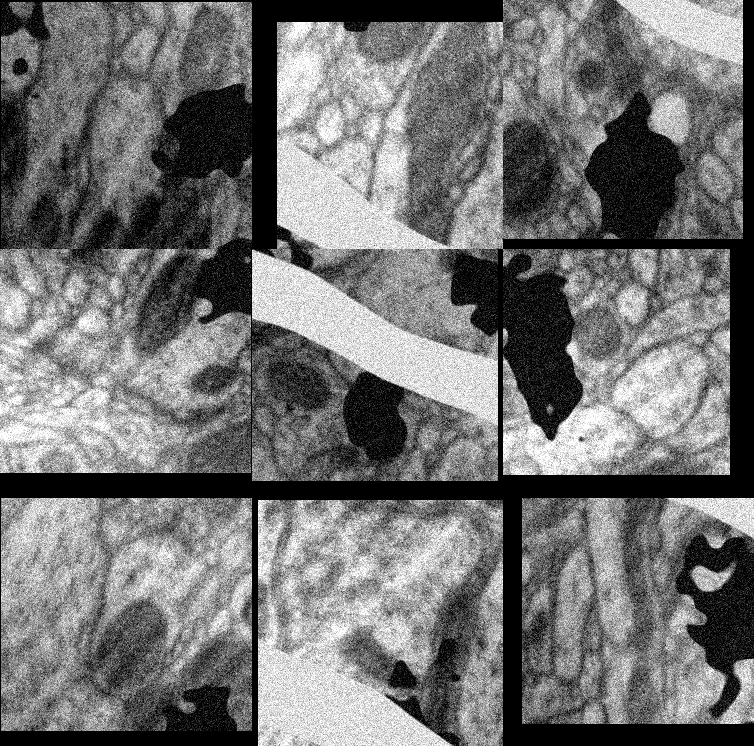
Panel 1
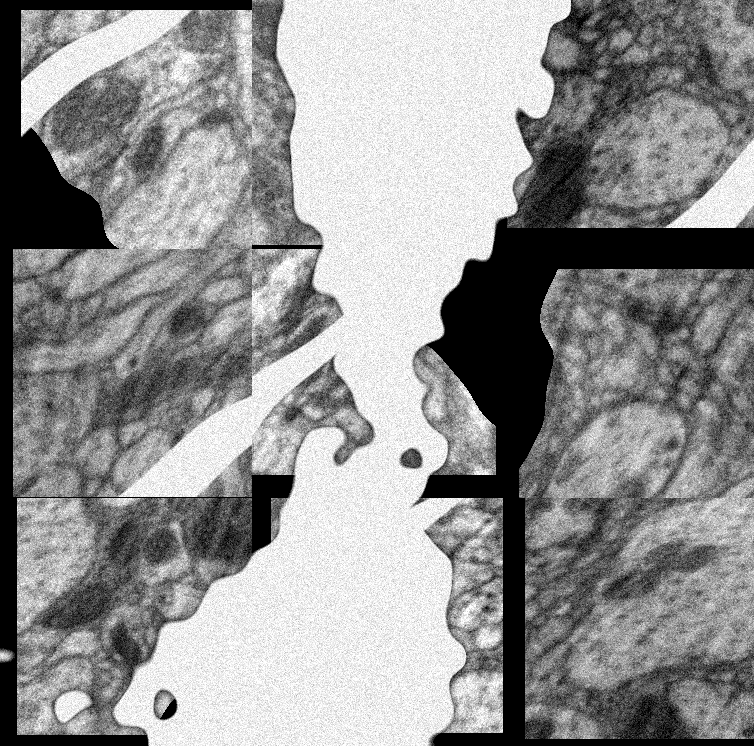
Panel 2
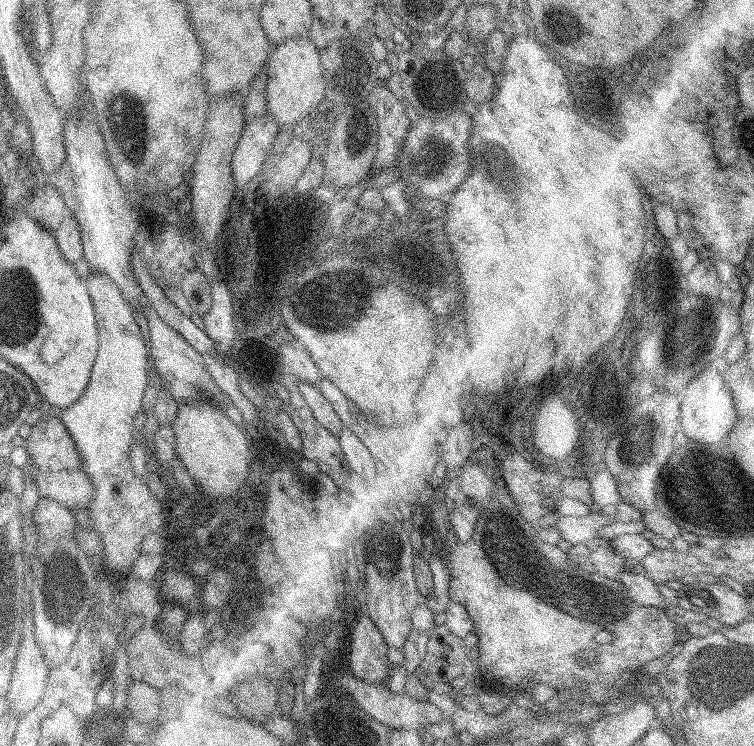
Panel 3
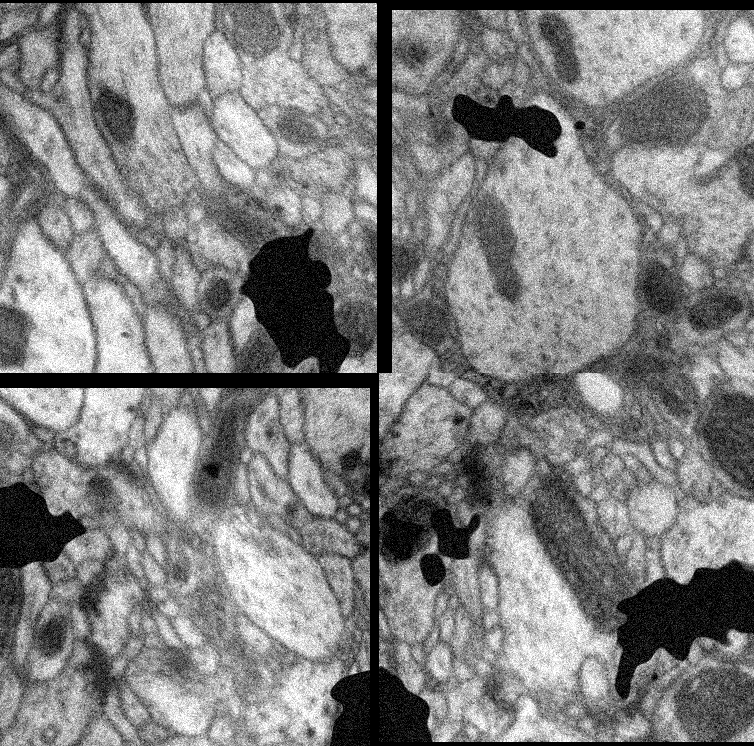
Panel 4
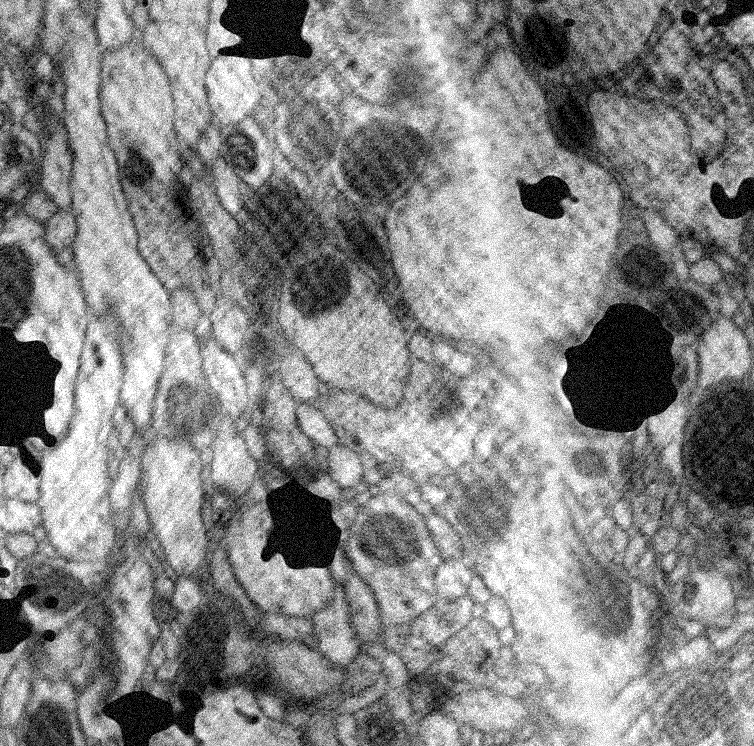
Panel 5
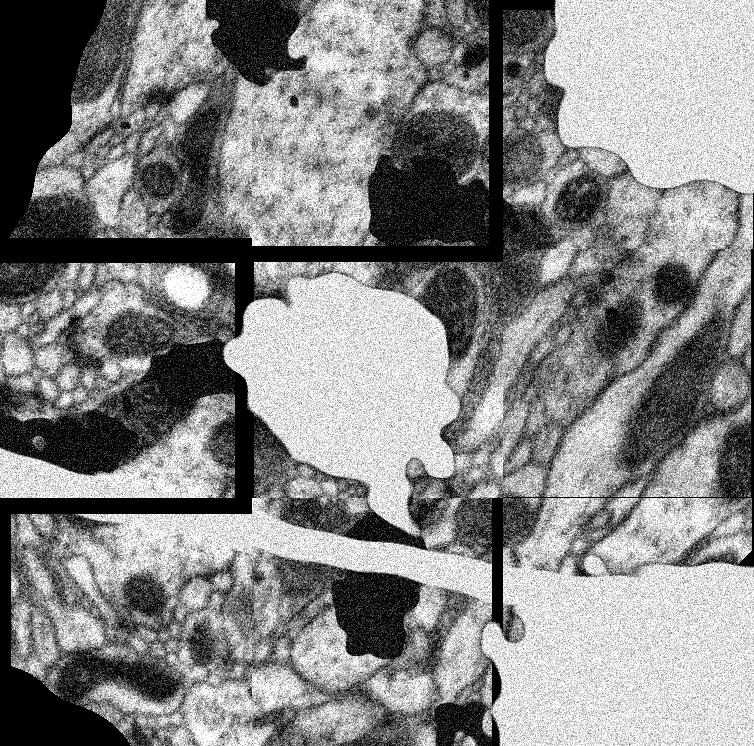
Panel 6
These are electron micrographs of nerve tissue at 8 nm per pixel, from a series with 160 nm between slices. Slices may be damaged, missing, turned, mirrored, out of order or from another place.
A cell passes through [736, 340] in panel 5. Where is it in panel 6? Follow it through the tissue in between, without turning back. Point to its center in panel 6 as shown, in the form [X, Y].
[109, 184]

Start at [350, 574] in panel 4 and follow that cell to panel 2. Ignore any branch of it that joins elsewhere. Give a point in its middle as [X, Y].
[253, 318]

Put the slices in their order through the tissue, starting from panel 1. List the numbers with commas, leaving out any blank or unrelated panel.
1, 6, 5, 3, 4, 2

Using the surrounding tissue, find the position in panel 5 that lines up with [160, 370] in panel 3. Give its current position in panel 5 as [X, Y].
[150, 368]

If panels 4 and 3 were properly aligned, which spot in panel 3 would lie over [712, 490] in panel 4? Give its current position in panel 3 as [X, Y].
[676, 534]

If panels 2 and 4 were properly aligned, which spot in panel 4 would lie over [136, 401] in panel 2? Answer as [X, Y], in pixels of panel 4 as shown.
[217, 181]

